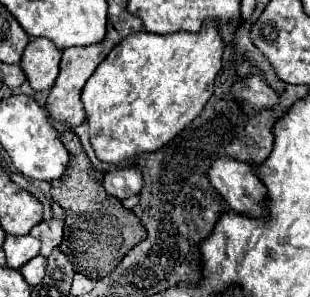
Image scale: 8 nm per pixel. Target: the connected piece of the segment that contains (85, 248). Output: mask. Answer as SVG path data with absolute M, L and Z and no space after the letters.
M82 144L66 146L70 152L68 170L60 180L52 182L52 200L58 202L64 210L64 242L58 246L60 252L68 256L74 266L74 272L80 272L94 280L100 274L106 274L118 266L128 254L128 250L140 244L146 238L146 228L132 210L126 210L118 198L110 196L102 188L102 172L98 172L88 156L84 154Z

